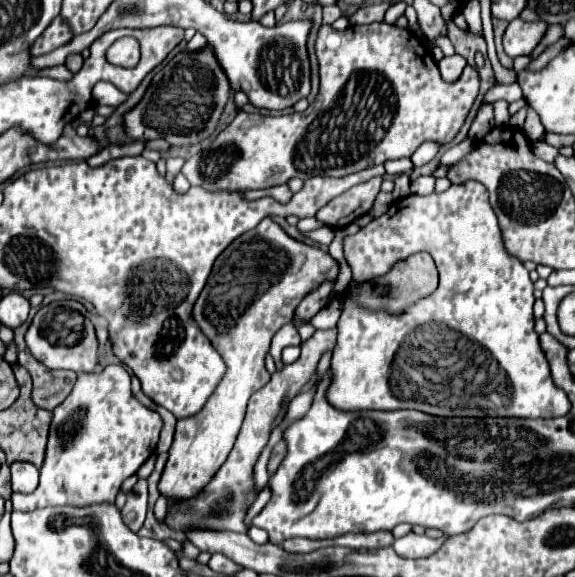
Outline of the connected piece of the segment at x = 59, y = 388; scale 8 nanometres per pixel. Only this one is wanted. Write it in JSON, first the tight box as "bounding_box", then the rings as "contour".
{"bounding_box":[18,352,76,410],"contour":[[[18,352],[18,364],[32,376],[32,400],[38,408],[54,410],[68,398],[76,384],[76,374],[72,370],[50,370],[44,364],[36,364],[30,352]]]}

